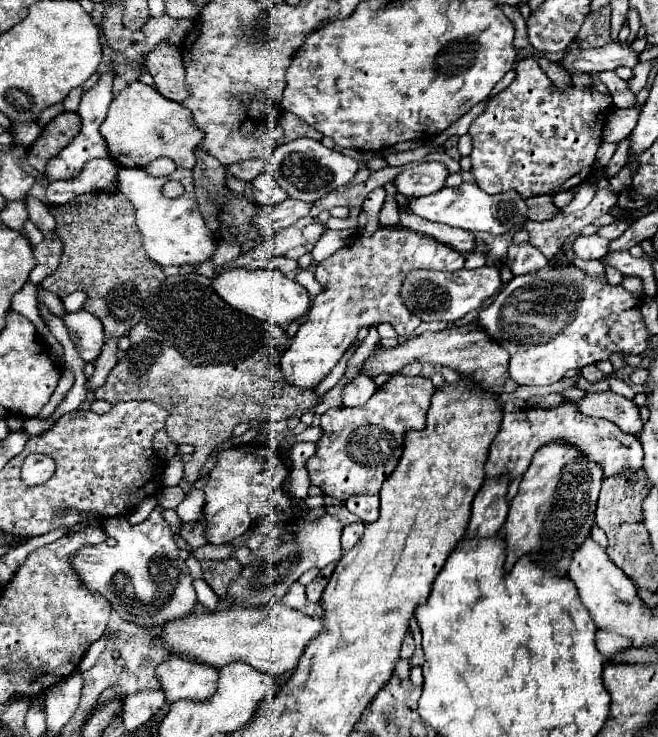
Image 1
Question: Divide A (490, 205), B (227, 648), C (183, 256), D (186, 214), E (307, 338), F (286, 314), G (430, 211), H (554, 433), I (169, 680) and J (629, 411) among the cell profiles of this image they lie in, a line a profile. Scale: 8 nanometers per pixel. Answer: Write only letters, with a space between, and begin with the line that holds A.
A G
B
C D
E
F
H
I
J

